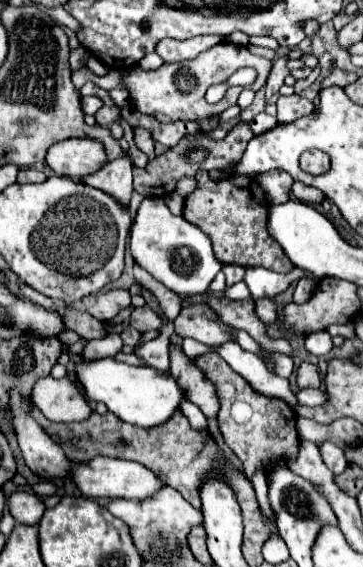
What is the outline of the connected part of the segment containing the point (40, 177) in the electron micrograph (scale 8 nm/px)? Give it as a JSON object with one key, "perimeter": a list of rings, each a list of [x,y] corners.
{"perimeter":[[[20,169],[18,171],[18,183],[42,183],[46,181],[46,175],[36,169]]]}

